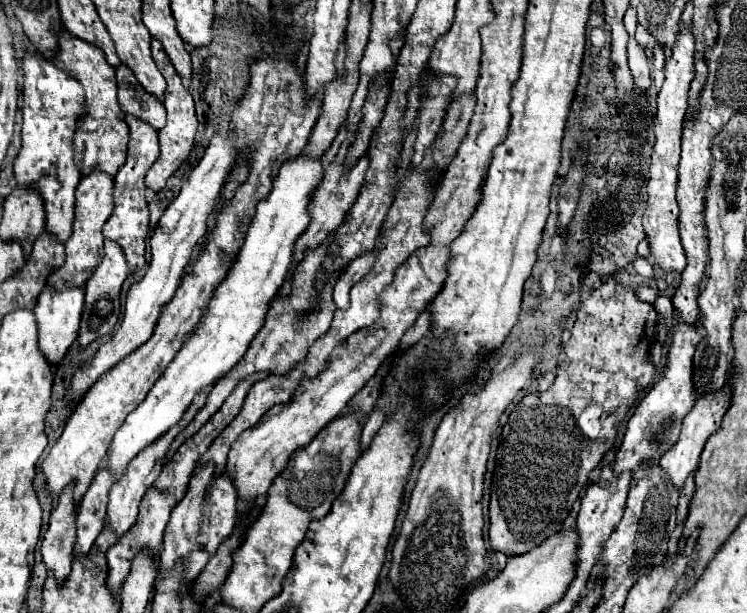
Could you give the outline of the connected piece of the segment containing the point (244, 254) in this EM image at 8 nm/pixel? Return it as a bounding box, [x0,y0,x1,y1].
[99,152,321,480]

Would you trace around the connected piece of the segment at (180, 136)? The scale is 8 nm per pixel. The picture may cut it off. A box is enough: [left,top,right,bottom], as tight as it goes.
[145,38,197,192]

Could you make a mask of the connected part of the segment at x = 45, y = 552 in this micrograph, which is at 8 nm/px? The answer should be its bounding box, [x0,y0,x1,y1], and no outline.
[41,486,75,584]

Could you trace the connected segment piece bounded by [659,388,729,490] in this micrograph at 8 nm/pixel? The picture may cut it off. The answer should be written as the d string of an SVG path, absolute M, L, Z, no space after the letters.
M723 388L723 390L717 390L713 394L709 394L707 398L703 400L697 400L695 402L695 408L685 416L683 420L683 430L681 430L681 436L677 440L677 444L673 446L673 450L669 450L661 460L659 460L659 468L671 478L673 486L677 486L679 490L683 488L685 480L697 470L699 466L699 456L703 452L703 446L707 442L707 438L721 426L721 418L723 414L727 412L729 408L729 388Z

